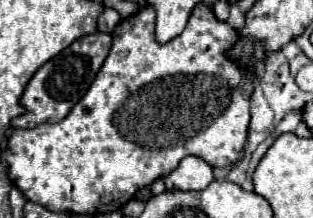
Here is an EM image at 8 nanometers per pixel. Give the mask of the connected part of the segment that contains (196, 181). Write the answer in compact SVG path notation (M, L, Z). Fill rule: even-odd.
M185 157L175 171L165 177L167 191L203 191L213 181L213 169L199 157Z

